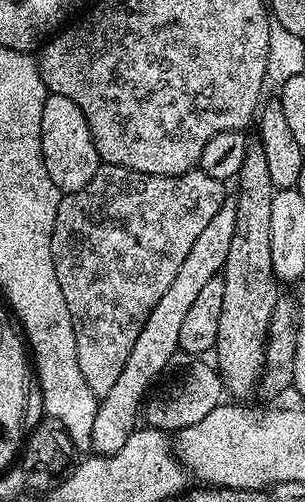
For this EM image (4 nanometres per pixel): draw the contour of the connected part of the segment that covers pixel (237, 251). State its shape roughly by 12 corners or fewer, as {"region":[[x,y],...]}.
{"region":[[250,143],[220,275],[215,367],[230,397],[258,391],[279,299],[274,186]]}

